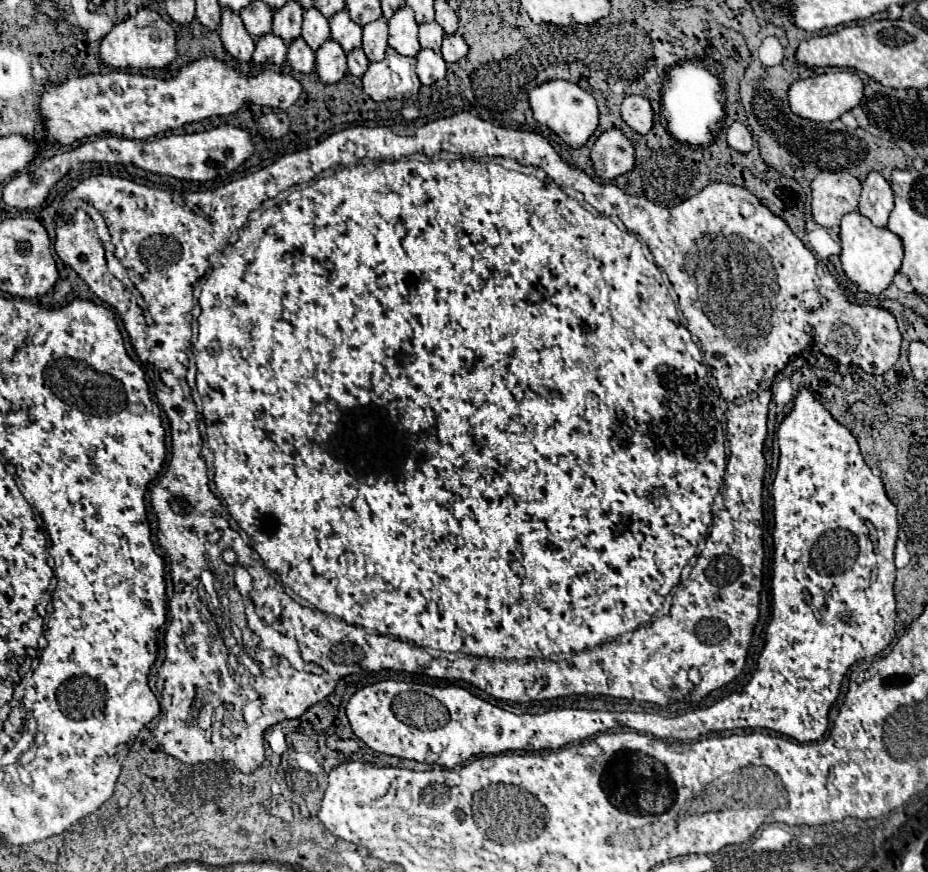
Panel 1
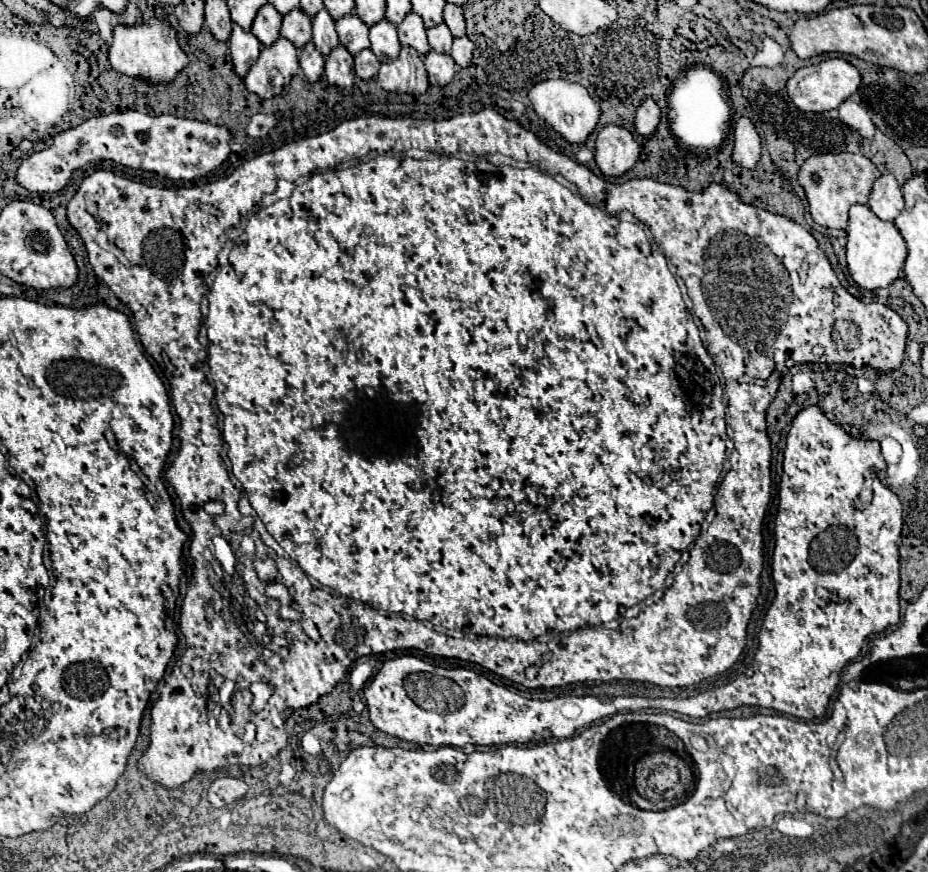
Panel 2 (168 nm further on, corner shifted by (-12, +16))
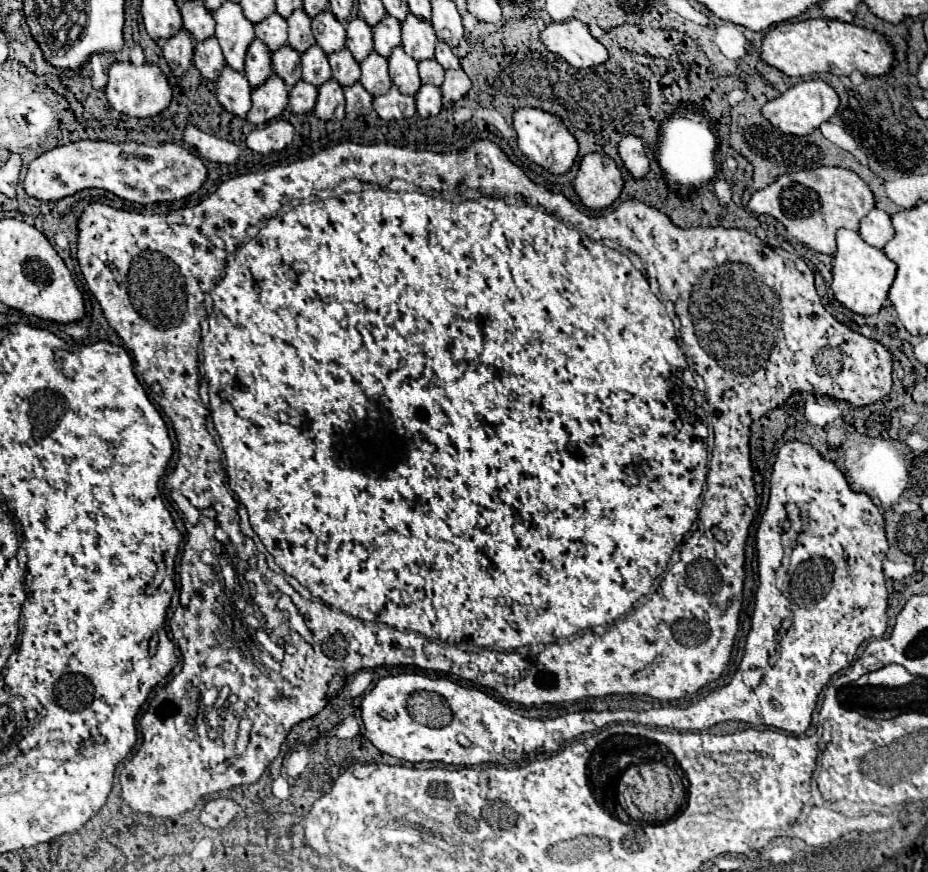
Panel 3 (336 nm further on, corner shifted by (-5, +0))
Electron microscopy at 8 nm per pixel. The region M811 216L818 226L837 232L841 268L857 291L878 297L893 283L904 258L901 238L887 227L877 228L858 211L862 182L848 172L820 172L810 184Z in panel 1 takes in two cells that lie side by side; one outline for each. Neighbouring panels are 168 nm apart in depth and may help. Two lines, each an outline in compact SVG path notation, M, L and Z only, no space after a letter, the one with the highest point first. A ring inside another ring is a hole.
M828 171L820 172L810 184L811 188L811 216L818 226L828 228L835 232L841 223L841 219L849 212L858 211L859 197L862 190L862 182L848 172Z
M849 212L841 219L836 230L841 246L841 268L848 280L857 286L857 291L878 297L893 283L904 258L901 238L887 227L877 228L871 220L856 212Z

